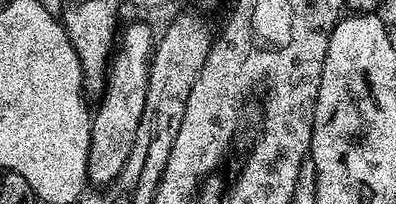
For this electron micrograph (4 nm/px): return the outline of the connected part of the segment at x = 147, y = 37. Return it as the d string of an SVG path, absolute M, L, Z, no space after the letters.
M132 22L121 29L118 43L109 63L108 77L102 91L104 99L92 114L92 131L88 149L88 181L94 187L105 188L115 180L129 159L138 124L142 121L149 86L149 68L154 51L154 34L144 22Z

